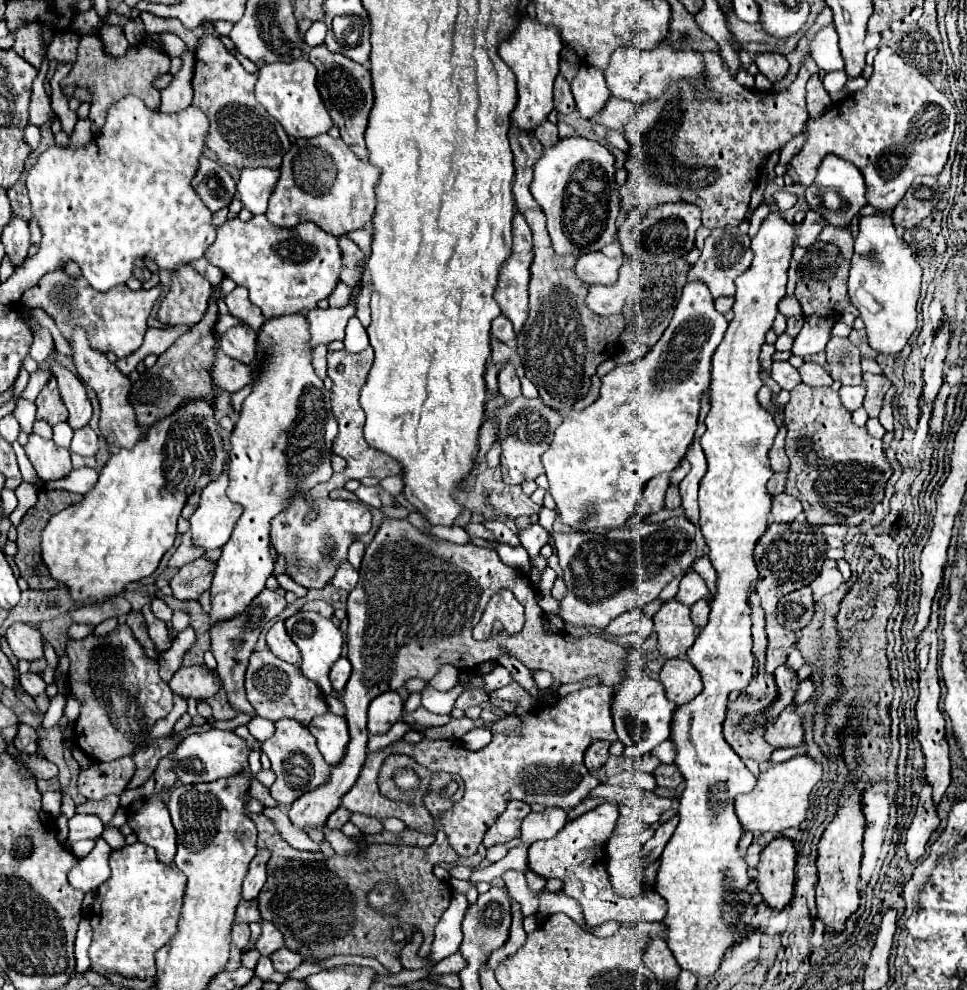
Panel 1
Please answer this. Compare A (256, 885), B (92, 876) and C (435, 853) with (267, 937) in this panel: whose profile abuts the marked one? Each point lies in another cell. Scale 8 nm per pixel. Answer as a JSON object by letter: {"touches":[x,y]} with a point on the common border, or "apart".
{"A":"apart","B":"apart","C":{"touches":[277,929]}}

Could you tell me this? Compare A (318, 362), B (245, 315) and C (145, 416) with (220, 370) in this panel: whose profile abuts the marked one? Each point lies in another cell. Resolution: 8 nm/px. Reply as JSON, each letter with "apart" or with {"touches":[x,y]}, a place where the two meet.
{"A":"apart","B":"apart","C":{"touches":[208,367]}}

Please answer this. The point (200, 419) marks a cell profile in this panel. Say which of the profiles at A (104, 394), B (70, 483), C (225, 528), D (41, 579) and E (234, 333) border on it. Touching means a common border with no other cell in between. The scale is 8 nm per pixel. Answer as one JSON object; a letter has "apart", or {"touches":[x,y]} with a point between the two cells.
{"A":{"touches":[132,445]},"B":{"touches":[94,485]},"C":{"touches":[214,479]},"D":{"touches":[41,534]},"E":"apart"}

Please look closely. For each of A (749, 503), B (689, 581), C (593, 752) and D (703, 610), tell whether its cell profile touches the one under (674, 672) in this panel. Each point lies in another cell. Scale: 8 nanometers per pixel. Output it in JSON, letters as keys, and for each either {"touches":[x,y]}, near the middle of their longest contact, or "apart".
{"A":{"touches":[700,678]},"B":"apart","C":"apart","D":"apart"}

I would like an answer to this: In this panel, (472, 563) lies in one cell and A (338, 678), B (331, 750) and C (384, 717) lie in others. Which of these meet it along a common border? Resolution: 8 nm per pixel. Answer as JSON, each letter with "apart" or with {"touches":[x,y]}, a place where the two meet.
{"A":{"touches":[350,673]},"B":{"touches":[347,742]},"C":{"touches":[370,703]}}

